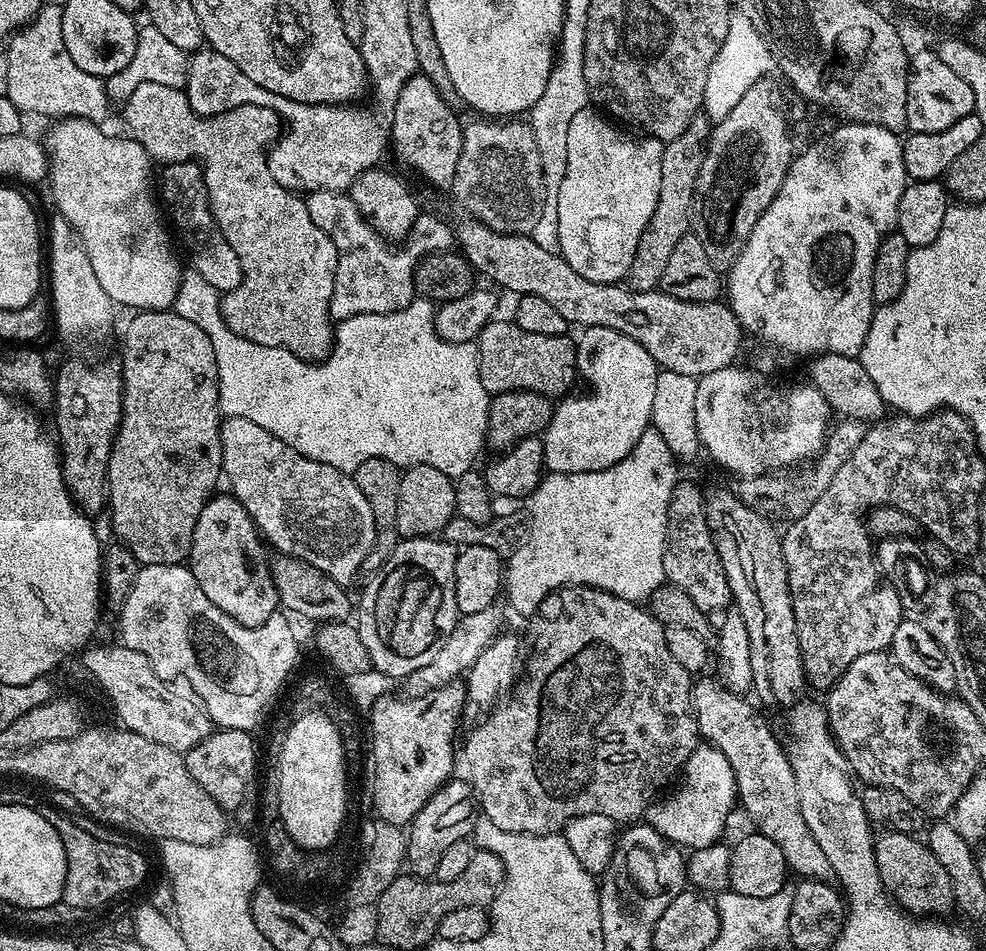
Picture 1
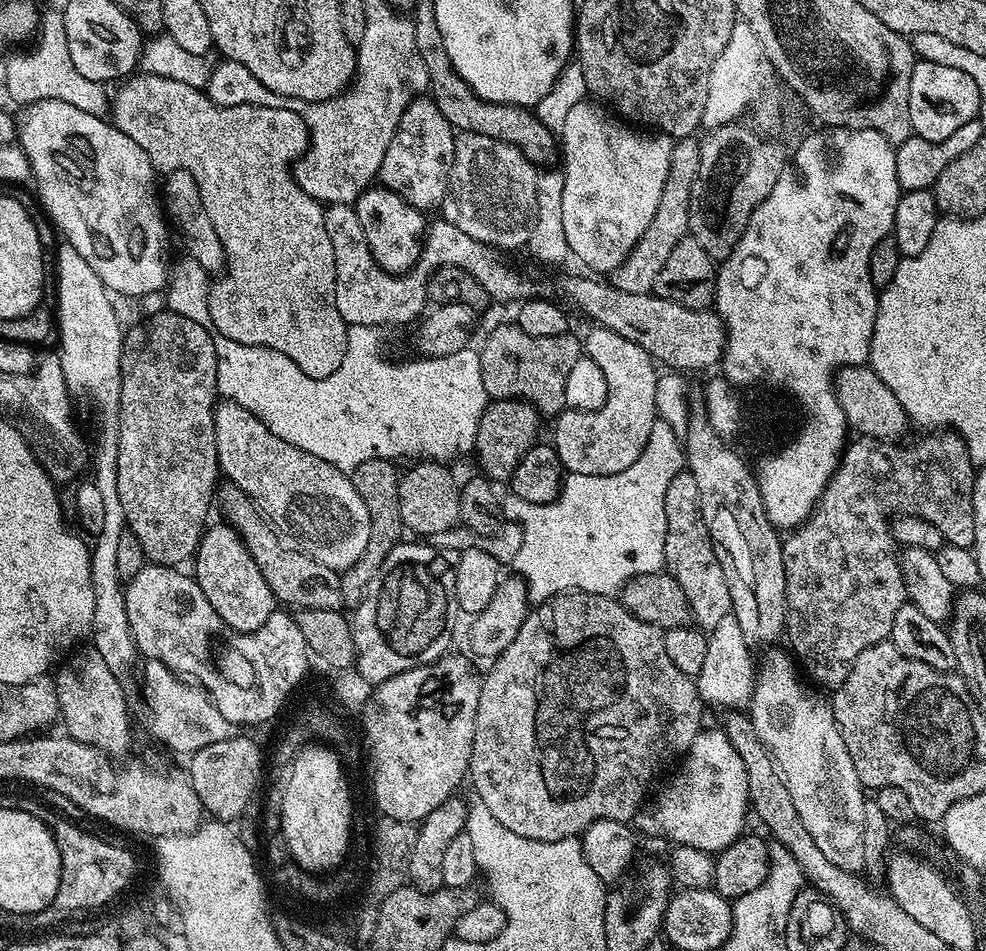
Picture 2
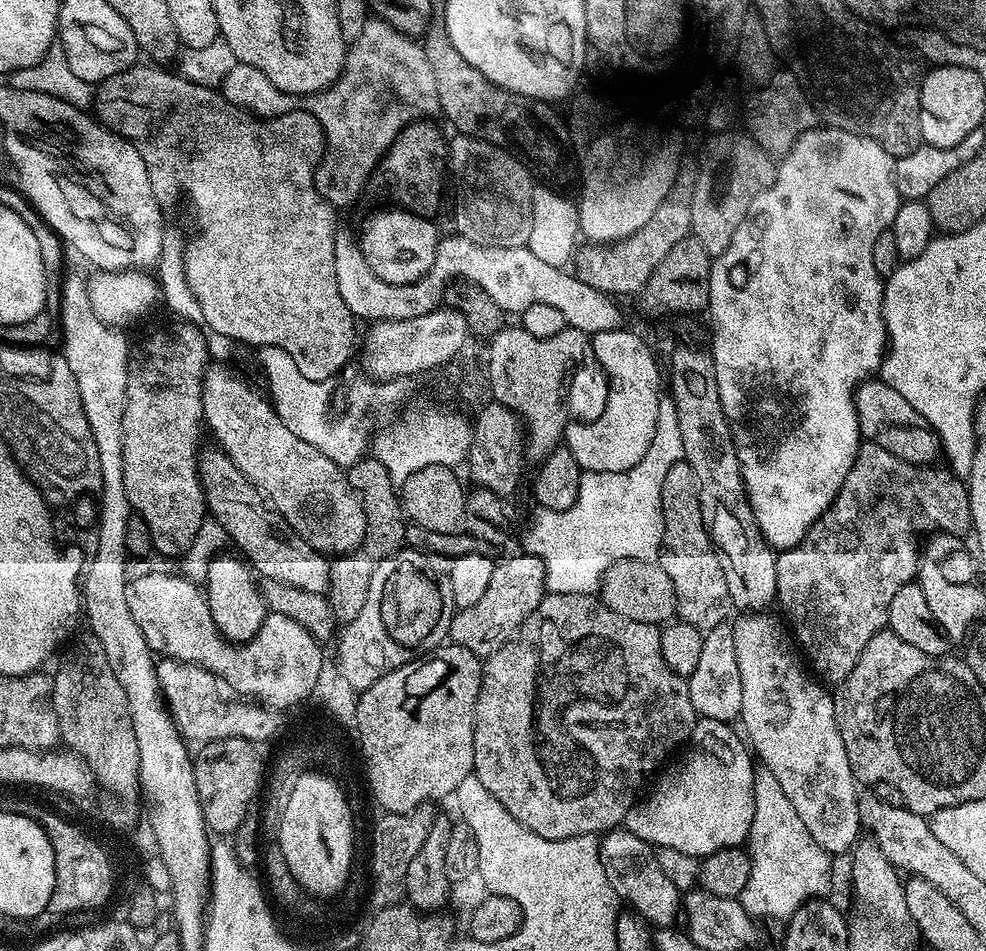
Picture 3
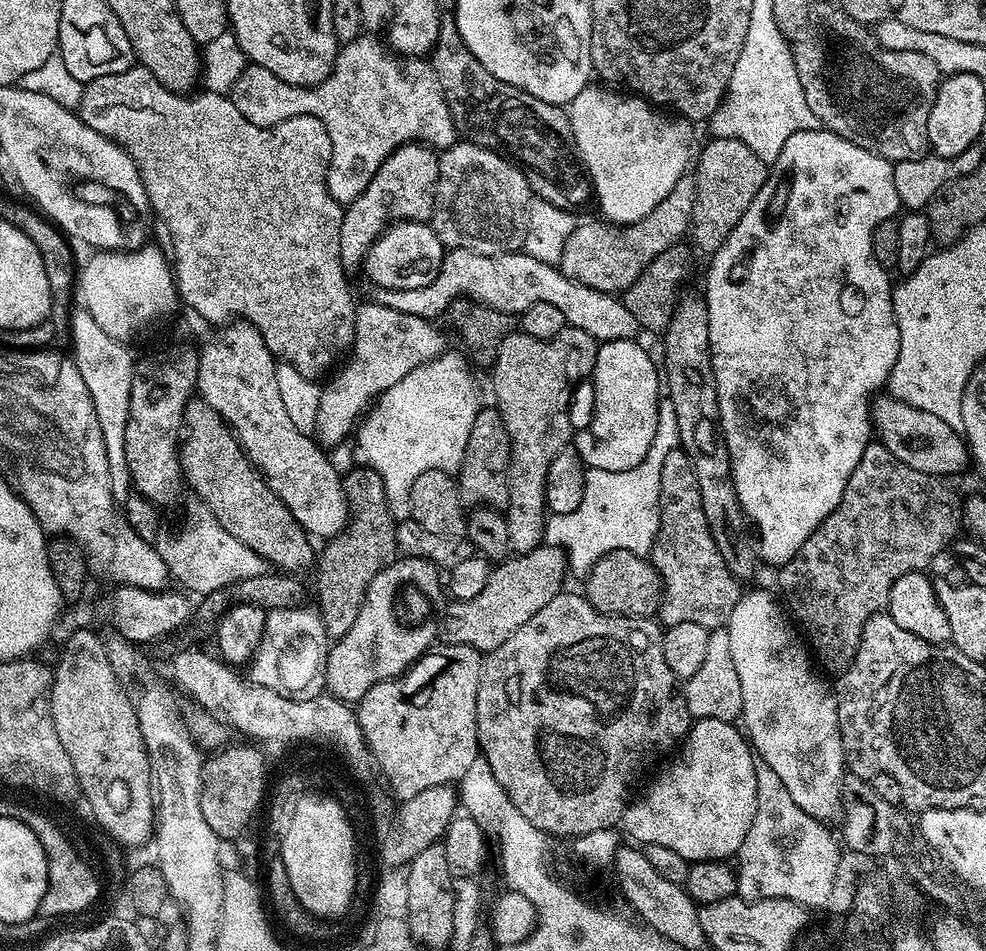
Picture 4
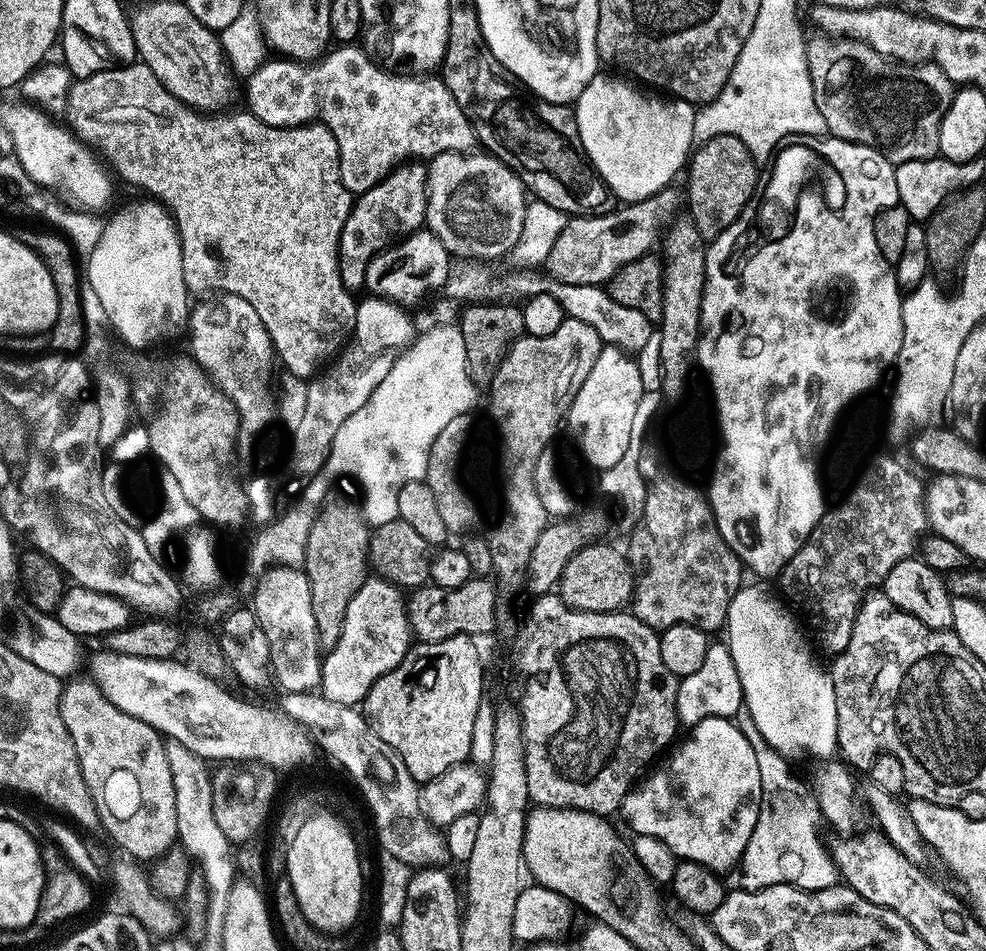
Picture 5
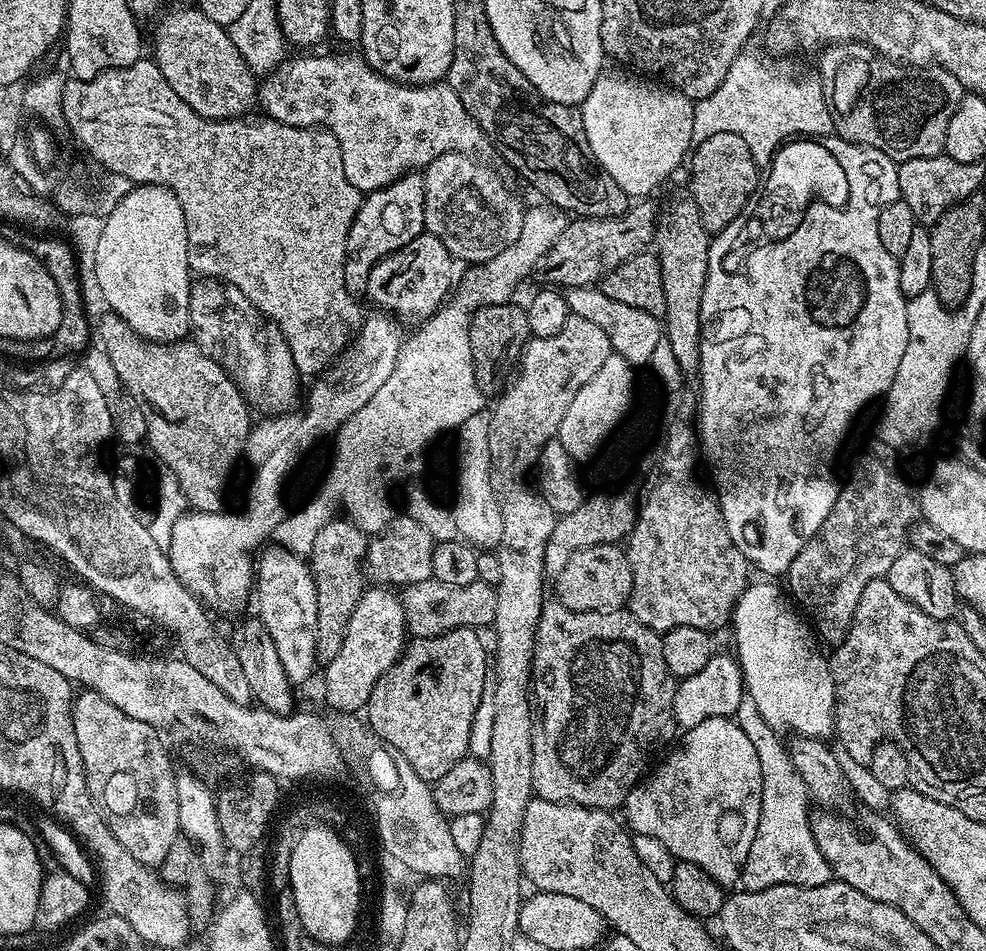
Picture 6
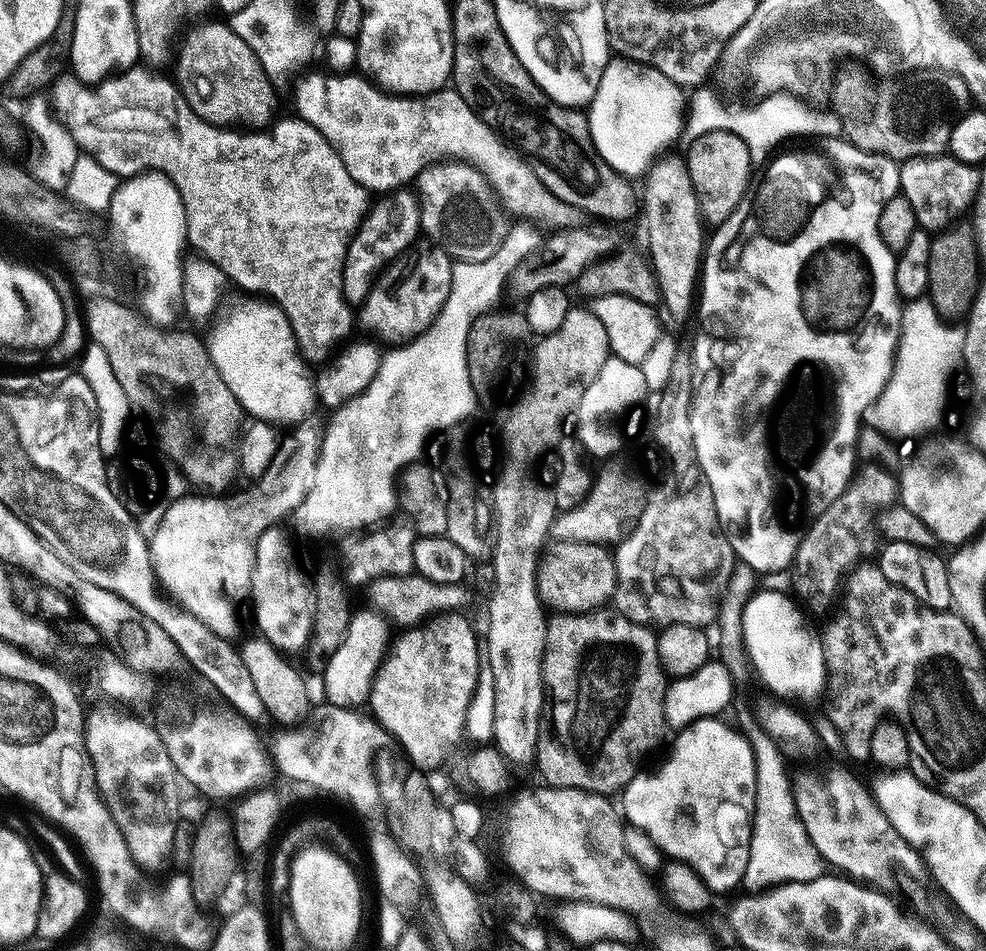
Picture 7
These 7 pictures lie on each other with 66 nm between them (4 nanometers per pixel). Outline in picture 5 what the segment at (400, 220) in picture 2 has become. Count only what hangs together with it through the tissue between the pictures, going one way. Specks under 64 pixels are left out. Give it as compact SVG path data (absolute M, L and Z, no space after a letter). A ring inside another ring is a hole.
M429 230L411 232L393 243L391 248L385 248L383 252L376 255L366 266L366 278L364 279L364 288L373 296L379 296L382 300L391 300L393 304L409 306L416 304L423 296L428 296L431 292L439 293L448 280L450 271L450 255L442 242Z

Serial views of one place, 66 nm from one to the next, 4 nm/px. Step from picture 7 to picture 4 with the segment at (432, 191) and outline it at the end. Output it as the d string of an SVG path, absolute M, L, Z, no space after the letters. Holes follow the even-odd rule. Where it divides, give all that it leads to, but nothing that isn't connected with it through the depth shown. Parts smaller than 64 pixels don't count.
M460 140L438 154L439 180L435 186L435 210L430 221L445 249L473 250L478 254L519 251L525 242L528 205L532 195L529 183L519 165L492 148L482 147L469 140Z

